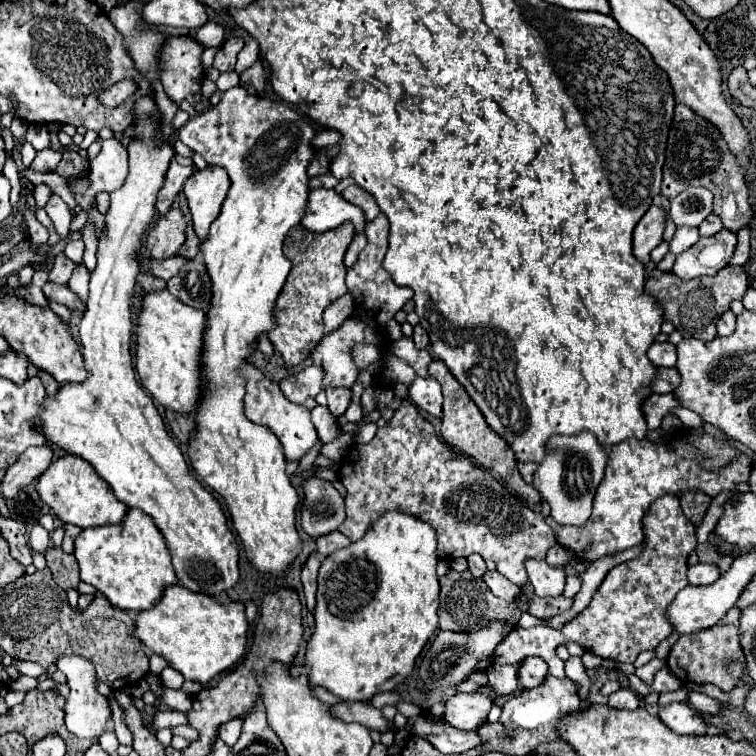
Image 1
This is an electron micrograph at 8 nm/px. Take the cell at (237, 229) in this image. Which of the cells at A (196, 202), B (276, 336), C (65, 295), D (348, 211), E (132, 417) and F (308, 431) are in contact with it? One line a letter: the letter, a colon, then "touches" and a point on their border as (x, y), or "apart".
A: touches (225, 196)
B: touches (285, 278)
C: apart
D: touches (305, 207)
E: touches (199, 479)
F: touches (253, 421)

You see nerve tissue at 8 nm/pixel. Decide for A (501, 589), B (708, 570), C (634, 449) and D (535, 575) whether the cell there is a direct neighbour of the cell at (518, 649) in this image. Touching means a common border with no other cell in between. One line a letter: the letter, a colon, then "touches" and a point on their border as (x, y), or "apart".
A: apart
B: touches (686, 576)
C: touches (649, 507)
D: apart

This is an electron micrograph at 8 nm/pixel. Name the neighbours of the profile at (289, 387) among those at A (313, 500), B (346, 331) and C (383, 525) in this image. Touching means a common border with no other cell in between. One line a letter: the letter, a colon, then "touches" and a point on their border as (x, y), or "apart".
A: apart
B: touches (322, 377)
C: apart

